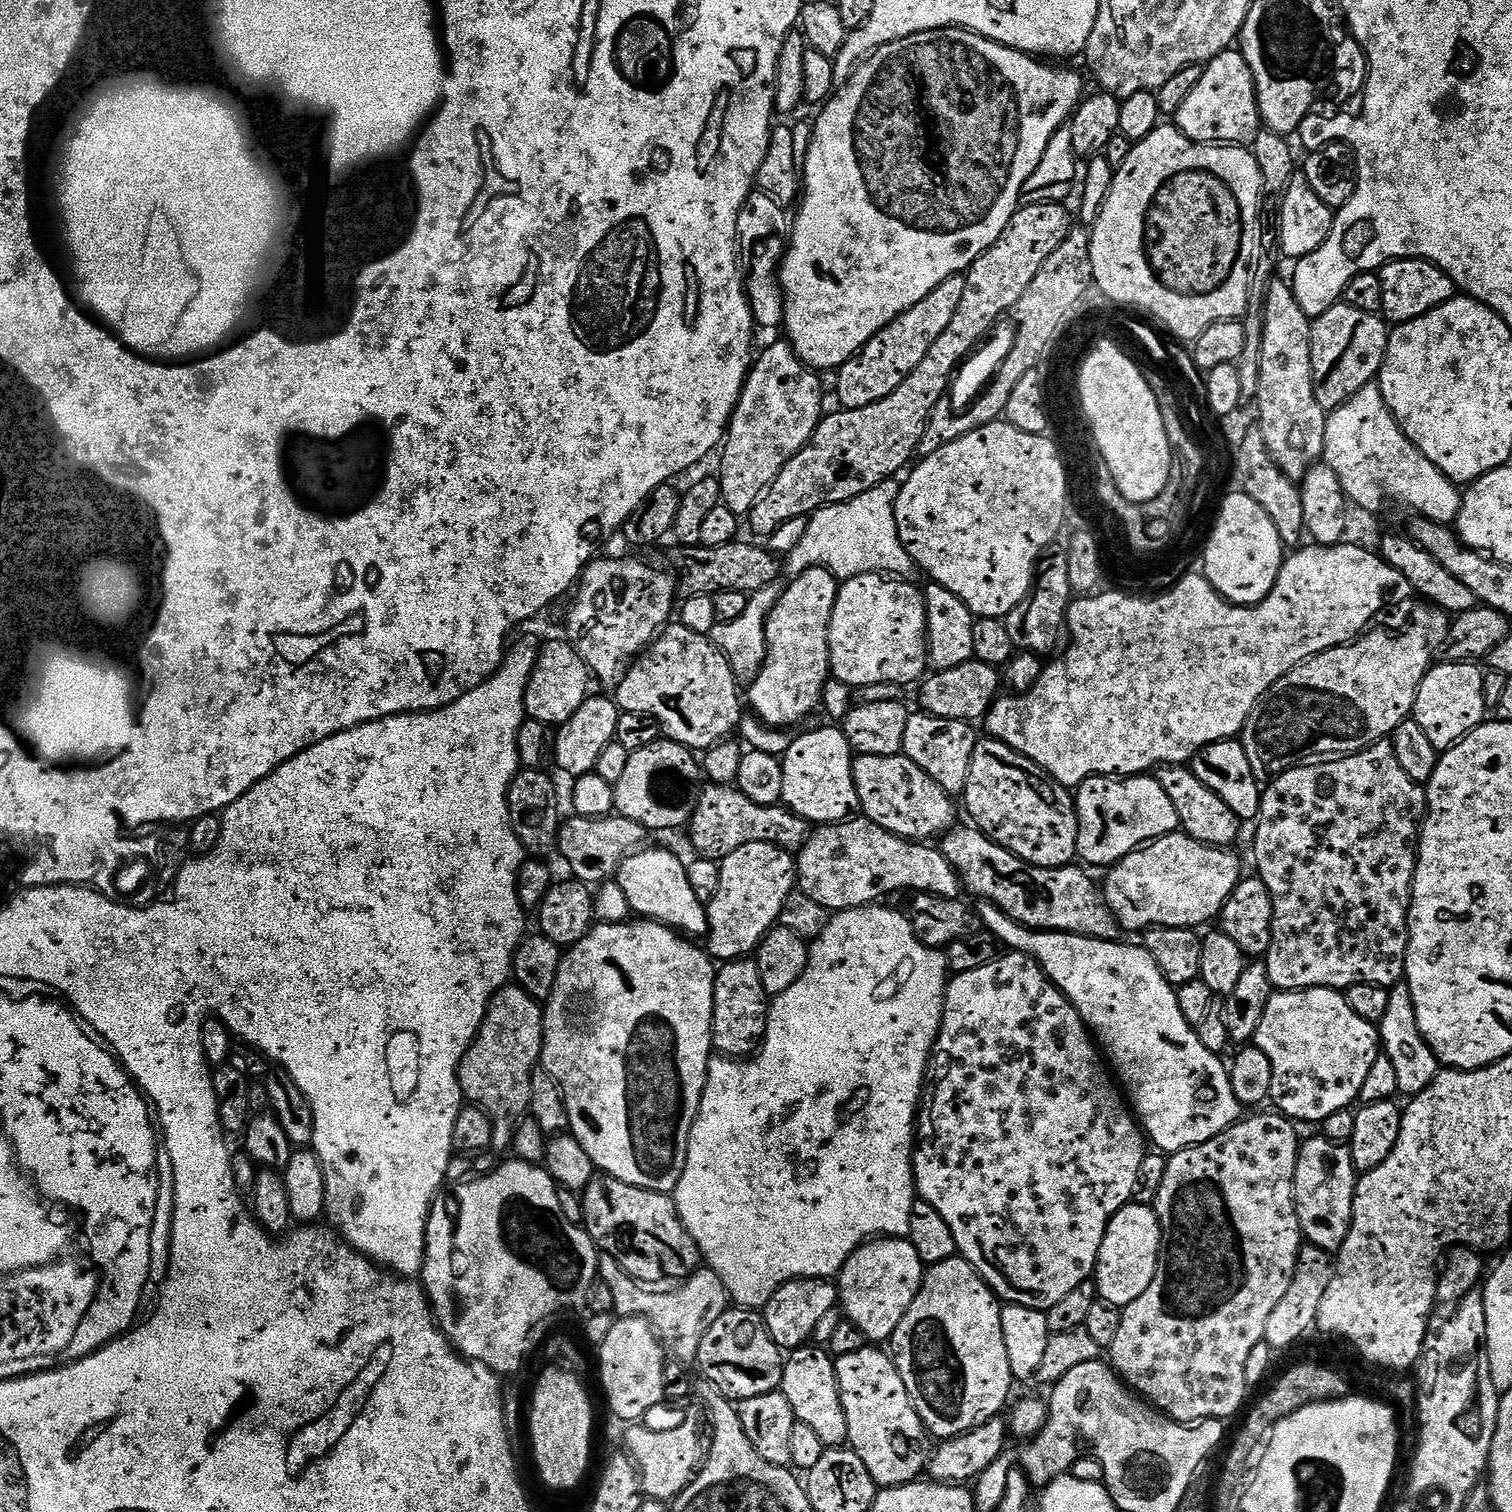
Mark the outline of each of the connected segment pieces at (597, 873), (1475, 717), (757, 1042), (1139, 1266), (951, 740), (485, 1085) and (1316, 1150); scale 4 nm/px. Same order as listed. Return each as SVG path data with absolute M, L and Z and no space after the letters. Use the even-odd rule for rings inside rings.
M619 814L604 816L601 820L577 815L571 819L565 819L559 828L558 855L568 863L572 871L569 873L589 886L599 886L613 879L620 863L637 851L647 841L644 839L650 836L649 829Z
M1472 662L1462 664L1437 663L1428 669L1422 678L1418 698L1412 707L1412 716L1422 726L1426 738L1434 742L1437 750L1447 750L1459 744L1468 733L1485 723L1486 707L1483 702L1483 678L1485 673L1479 671Z
M741 958L721 963L714 982L712 1047L721 1056L748 1058L761 1047L768 1029L770 997L762 986L762 974L755 959Z
M1129 1202L1118 1209L1108 1224L1098 1250L1098 1262L1094 1279L1099 1299L1110 1302L1123 1310L1146 1286L1154 1282L1154 1274L1160 1257L1160 1223L1155 1207L1144 1202Z
M923 710L913 711L906 722L903 755L909 756L922 770L926 770L926 774L930 774L930 778L934 778L934 782L938 782L938 786L942 786L942 790L946 790L948 796L959 797L970 778L970 762L974 758L974 750L978 743L978 735L976 736L972 728L975 727L966 720L938 718Z
M505 986L496 993L486 1010L486 1018L475 1040L466 1050L460 1063L460 1091L469 1105L481 1108L488 1115L494 1130L492 1148L497 1153L508 1152L518 1126L529 1115L532 1107L532 1074L540 1064L544 1041L544 1010L541 1001L518 986Z
M1316 1134L1313 1140L1305 1139L1301 1143L1300 1157L1296 1159L1296 1213L1300 1219L1300 1231L1307 1243L1333 1254L1339 1253L1352 1225L1352 1203L1356 1197L1357 1179L1358 1173L1348 1144L1336 1144L1322 1134Z

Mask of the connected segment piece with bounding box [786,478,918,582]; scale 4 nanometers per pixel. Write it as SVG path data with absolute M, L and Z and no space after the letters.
M896 478L883 480L858 498L841 504L828 504L812 513L808 517L806 534L802 534L802 542L787 553L787 575L800 576L811 568L828 568L840 582L867 572L883 572L909 582L915 581L915 576L918 576L916 563L910 554L906 554L898 538L896 499L900 485L901 481Z

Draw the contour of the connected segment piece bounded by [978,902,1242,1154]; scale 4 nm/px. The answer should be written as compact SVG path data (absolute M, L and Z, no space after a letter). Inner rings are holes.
M987 902L981 903L978 911L983 927L1001 945L1037 960L1048 979L1076 1007L1084 1025L1094 1033L1115 1079L1122 1085L1127 1103L1141 1129L1151 1143L1153 1140L1157 1144L1153 1145L1161 1153L1180 1152L1193 1144L1206 1142L1241 1119L1242 1106L1234 1094L1225 1061L1223 1064L1217 1053L1202 1046L1196 1029L1186 1022L1182 1006L1178 1006L1176 988L1169 984L1162 970L1158 970L1158 962L1154 962L1143 946L1136 945L1135 948L1125 942L1070 936L1067 932L1038 932L1035 928L1014 922L1005 912L998 910L998 906Z

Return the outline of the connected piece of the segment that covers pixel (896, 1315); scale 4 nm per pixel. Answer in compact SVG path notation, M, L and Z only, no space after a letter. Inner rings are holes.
M877 1238L869 1240L844 1263L843 1270L838 1277L838 1304L845 1317L858 1330L862 1330L865 1341L880 1342L876 1340L891 1341L894 1330L898 1330L898 1322L906 1318L906 1310L914 1302L914 1298L920 1293L920 1287L924 1281L926 1265L922 1258L918 1258L918 1250L907 1238Z

